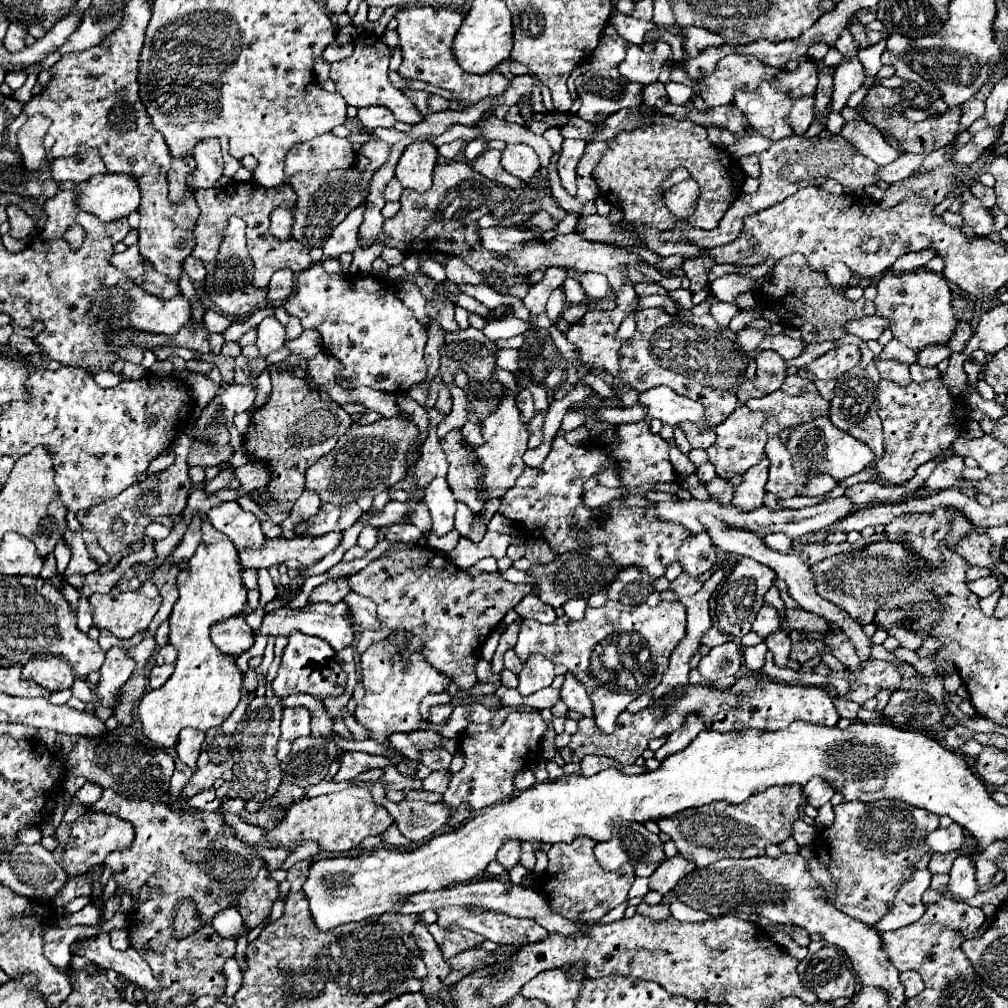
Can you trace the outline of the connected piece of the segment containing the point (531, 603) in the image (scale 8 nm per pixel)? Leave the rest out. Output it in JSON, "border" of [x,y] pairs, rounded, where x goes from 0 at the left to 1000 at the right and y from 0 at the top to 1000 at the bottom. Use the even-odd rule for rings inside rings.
{"border":[[[524,589],[520,591],[512,603],[516,613],[526,613],[526,615],[532,615],[532,617],[538,617],[538,619],[546,619],[552,615],[552,607],[548,601],[544,599],[538,599],[538,595],[534,595],[534,591],[530,589]]]}

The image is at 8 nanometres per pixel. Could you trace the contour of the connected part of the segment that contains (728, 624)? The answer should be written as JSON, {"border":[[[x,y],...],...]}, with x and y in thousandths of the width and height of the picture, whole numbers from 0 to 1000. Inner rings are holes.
{"border":[[[736,554],[728,562],[726,569],[718,575],[710,591],[710,613],[712,613],[714,627],[724,629],[728,633],[736,633],[738,629],[742,629],[752,605],[758,599],[758,589],[764,585],[768,573],[770,569],[758,560],[752,560],[750,556],[744,556],[744,554]]]}

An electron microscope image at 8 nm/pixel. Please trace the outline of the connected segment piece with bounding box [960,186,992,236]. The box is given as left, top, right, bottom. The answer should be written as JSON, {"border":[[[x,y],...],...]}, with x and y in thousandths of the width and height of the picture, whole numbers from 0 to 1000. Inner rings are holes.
{"border":[[[954,185],[952,190],[956,192],[956,202],[952,206],[954,216],[966,226],[966,230],[970,234],[982,234],[984,232],[984,214],[978,206],[974,206],[974,198],[964,194],[964,190],[958,185]]]}

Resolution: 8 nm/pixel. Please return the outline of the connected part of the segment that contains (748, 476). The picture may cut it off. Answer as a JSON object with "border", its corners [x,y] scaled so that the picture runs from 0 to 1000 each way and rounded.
{"border":[[[758,454],[752,462],[736,470],[738,478],[730,484],[730,490],[728,490],[728,502],[734,508],[746,508],[758,502],[756,494],[758,494],[758,480],[762,476],[762,462],[764,460]]]}

